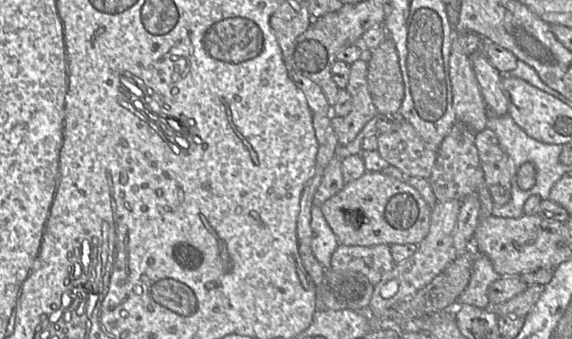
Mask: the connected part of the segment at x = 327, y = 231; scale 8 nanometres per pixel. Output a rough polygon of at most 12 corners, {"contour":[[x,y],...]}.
{"contour":[[312,204],[312,252],[329,267],[339,242],[321,206]]}

